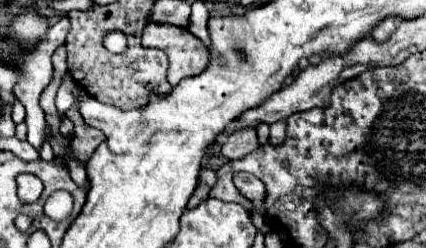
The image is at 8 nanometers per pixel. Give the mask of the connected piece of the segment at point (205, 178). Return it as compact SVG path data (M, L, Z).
M201 170L199 172L199 182L197 182L197 188L195 188L195 192L193 192L193 196L189 198L189 202L187 202L187 210L191 210L191 208L195 208L201 200L205 200L207 196L209 196L209 190L211 190L211 186L215 184L215 172L213 170Z

